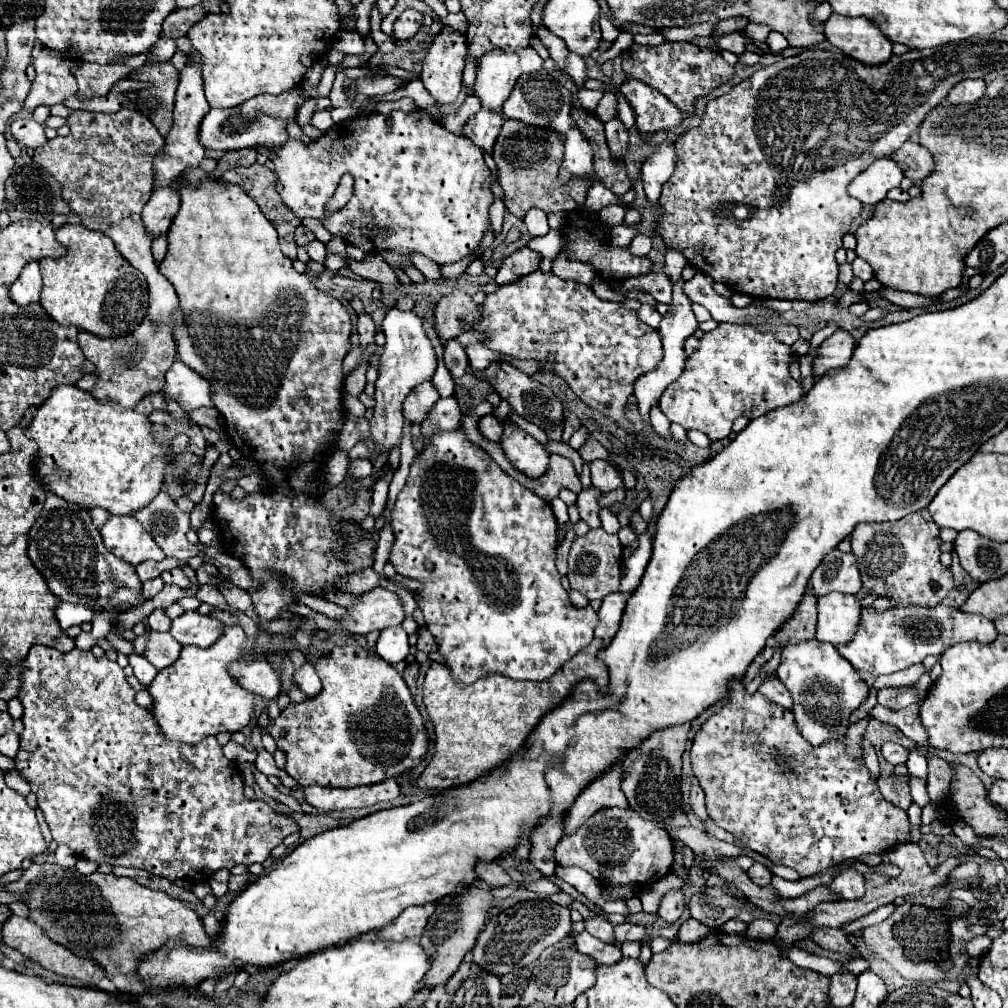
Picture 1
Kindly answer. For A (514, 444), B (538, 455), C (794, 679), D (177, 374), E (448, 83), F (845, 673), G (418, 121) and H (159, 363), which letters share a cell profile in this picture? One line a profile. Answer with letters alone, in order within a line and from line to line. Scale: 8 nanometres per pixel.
A B
C F
D
E
G
H

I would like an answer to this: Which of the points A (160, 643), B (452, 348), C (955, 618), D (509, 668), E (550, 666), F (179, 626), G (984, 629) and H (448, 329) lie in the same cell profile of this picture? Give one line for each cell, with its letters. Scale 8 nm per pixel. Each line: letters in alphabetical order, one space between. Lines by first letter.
A
B
C G
D E
F
H

